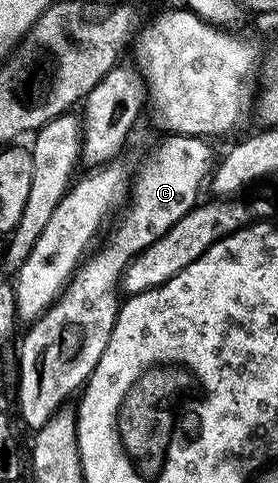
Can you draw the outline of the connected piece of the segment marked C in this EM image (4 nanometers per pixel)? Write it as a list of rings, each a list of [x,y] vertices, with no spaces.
[[[167,134],[166,139],[147,159],[132,181],[132,192],[128,197],[128,208],[122,222],[114,229],[114,234],[106,241],[103,249],[95,248],[81,262],[70,278],[66,288],[58,299],[40,318],[29,326],[26,338],[22,341],[22,354],[18,357],[18,411],[22,421],[36,431],[52,419],[57,409],[63,408],[70,396],[73,398],[85,386],[92,375],[96,363],[100,363],[100,355],[104,355],[104,347],[108,347],[108,339],[112,335],[112,327],[118,318],[120,308],[120,282],[127,265],[138,253],[158,241],[173,225],[178,223],[199,202],[200,189],[205,186],[213,174],[216,164],[216,153],[210,149],[203,136]]]

